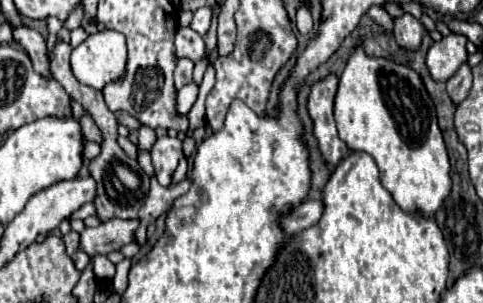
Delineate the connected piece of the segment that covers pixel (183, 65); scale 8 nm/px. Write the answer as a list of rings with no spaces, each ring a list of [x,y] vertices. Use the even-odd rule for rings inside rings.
[[[177,59],[175,65],[175,89],[179,91],[183,85],[193,81],[193,61],[187,59]]]

